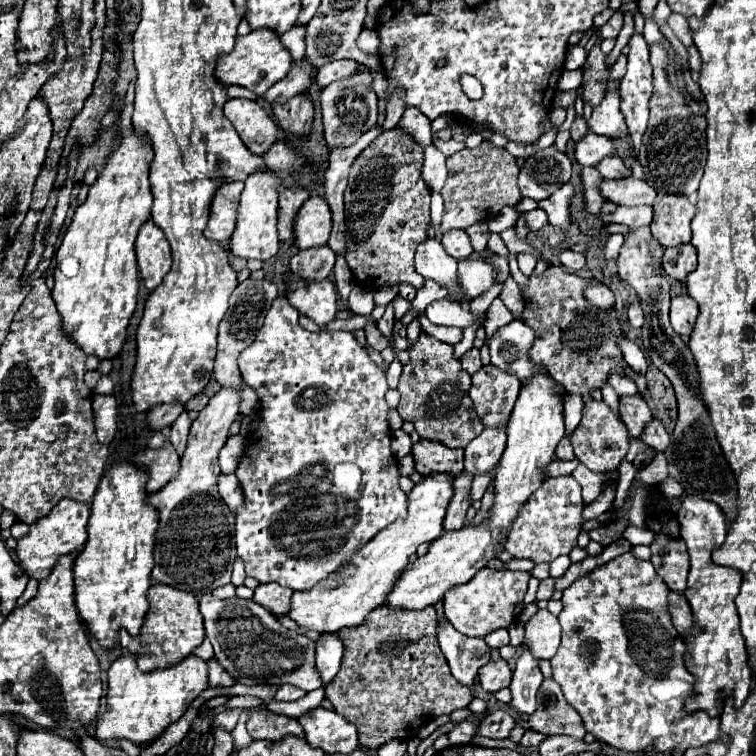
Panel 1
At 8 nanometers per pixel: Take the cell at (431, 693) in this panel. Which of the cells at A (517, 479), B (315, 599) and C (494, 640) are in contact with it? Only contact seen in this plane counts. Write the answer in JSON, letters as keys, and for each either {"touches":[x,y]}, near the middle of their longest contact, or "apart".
{"A":{"touches":[407,610]},"B":{"touches":[363,621]},"C":"apart"}

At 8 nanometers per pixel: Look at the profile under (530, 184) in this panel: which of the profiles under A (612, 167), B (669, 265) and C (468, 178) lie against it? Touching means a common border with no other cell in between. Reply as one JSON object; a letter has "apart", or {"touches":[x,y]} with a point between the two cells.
{"A":"apart","B":"apart","C":{"touches":[517,183]}}

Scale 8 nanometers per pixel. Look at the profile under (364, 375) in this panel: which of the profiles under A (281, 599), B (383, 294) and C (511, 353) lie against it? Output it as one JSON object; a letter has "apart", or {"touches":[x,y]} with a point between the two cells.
{"A":{"touches":[278,583]},"B":"apart","C":"apart"}

